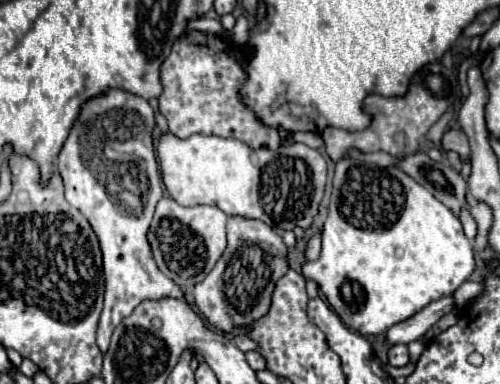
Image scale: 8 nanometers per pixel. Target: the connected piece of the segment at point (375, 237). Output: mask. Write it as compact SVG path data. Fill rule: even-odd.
M341 160L335 168L335 176L333 176L333 190L329 196L329 206L327 206L329 214L325 220L325 228L323 228L323 248L321 254L315 262L307 262L303 266L303 276L317 282L321 294L325 296L325 300L329 302L329 306L337 312L337 316L343 320L343 324L347 324L351 330L359 332L359 334L385 334L391 326L411 318L415 312L419 312L421 308L425 308L429 302L447 296L451 292L455 292L473 272L475 268L475 260L473 260L473 246L467 240L467 236L463 234L463 226L459 222L459 218L445 206L441 204L427 188L423 188L419 182L415 182L411 176L407 176L403 170L399 168L379 168L375 164L367 164L367 162L355 162L355 160Z

